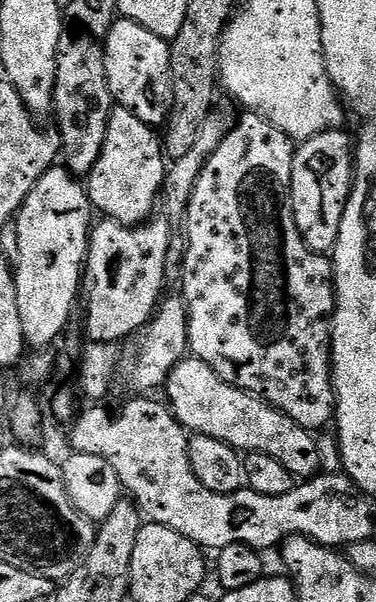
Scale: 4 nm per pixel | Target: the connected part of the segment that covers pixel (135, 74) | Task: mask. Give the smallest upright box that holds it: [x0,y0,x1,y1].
[105,17,173,128]

